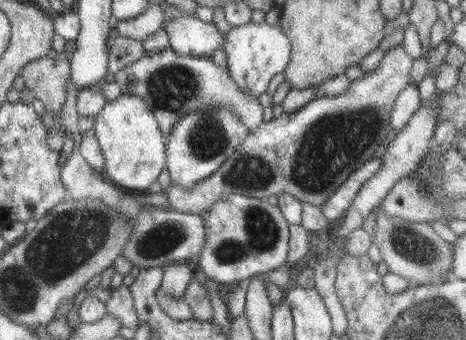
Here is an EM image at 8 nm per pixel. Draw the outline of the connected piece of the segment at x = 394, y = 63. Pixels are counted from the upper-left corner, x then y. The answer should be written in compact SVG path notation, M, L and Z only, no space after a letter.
M399 45L385 52L376 69L348 82L346 91L340 96L317 96L297 112L283 113L275 119L264 121L259 127L251 130L233 155L229 156L227 162L222 163L212 176L196 182L192 188L171 184L169 189L163 192L170 204L170 207L164 210L201 215L217 200L238 193L258 199L291 194L302 203L320 207L355 170L374 158L374 152L380 145L385 144L384 140L391 130L390 113L400 92L409 86L412 63L413 58Z

